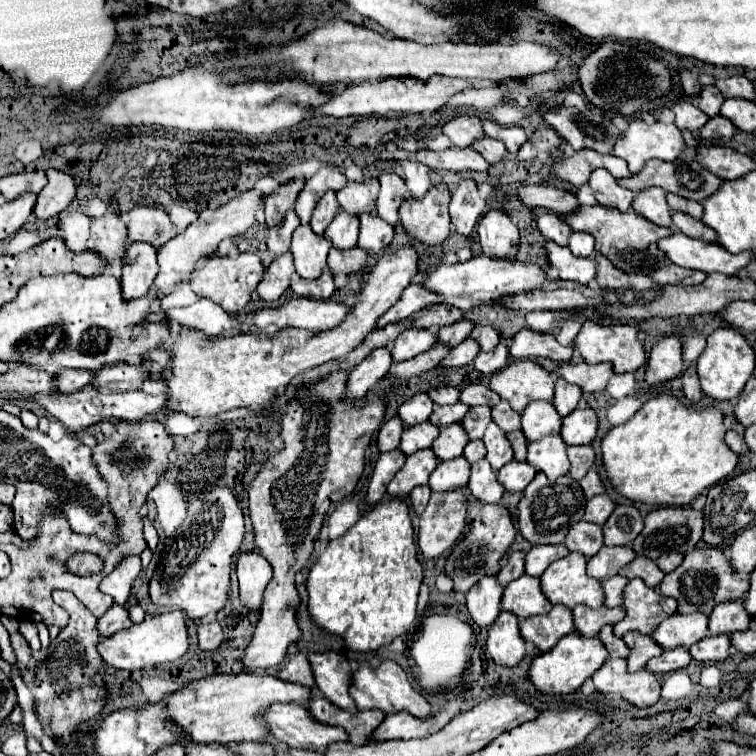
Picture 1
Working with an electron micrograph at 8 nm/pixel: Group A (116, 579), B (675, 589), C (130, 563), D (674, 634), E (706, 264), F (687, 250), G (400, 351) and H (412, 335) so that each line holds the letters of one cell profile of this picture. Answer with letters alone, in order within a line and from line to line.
A C
B
D
E F
G H

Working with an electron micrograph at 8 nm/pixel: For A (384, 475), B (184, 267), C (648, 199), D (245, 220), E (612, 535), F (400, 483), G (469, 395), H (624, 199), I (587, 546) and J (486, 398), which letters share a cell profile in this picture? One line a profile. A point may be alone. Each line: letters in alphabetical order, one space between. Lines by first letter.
A
B D
C
E
F
G J
H
I

